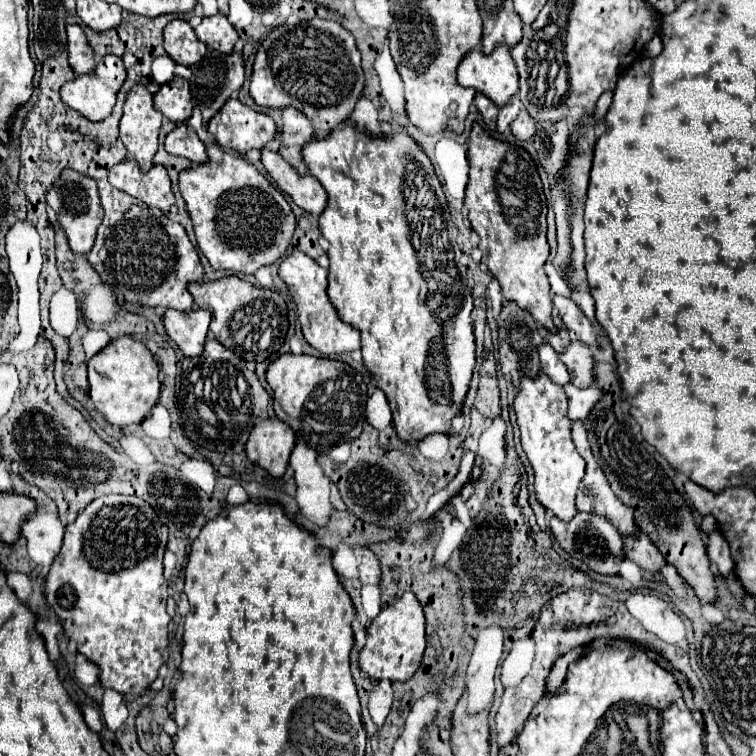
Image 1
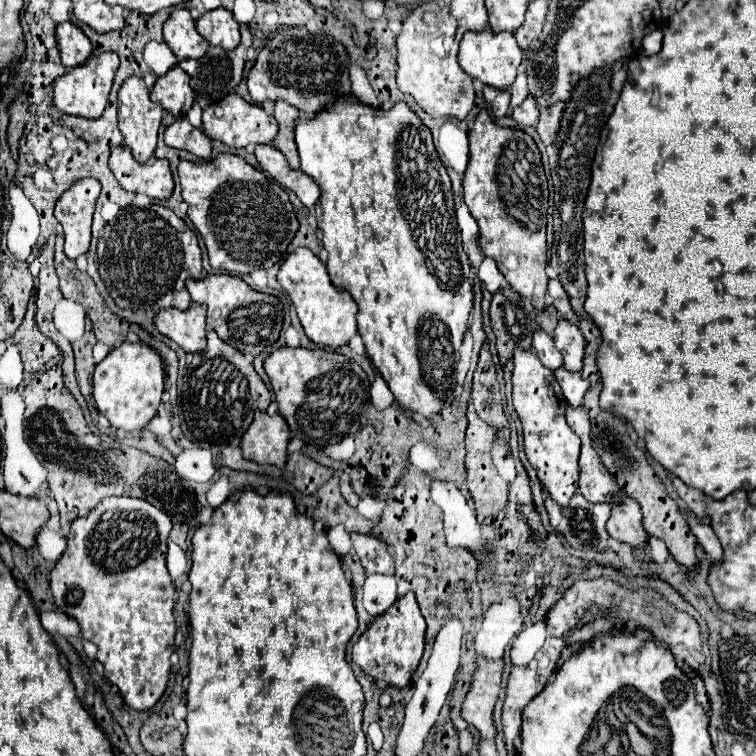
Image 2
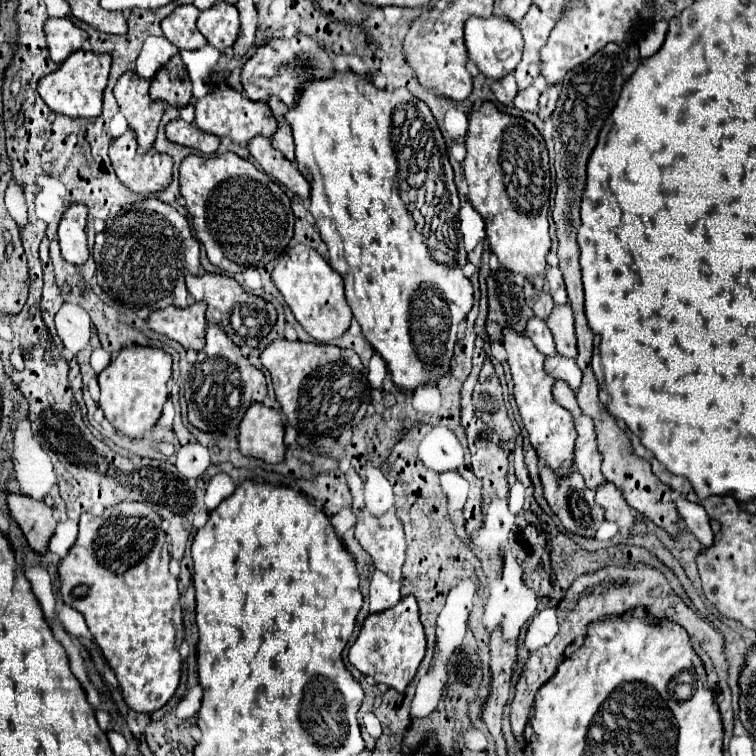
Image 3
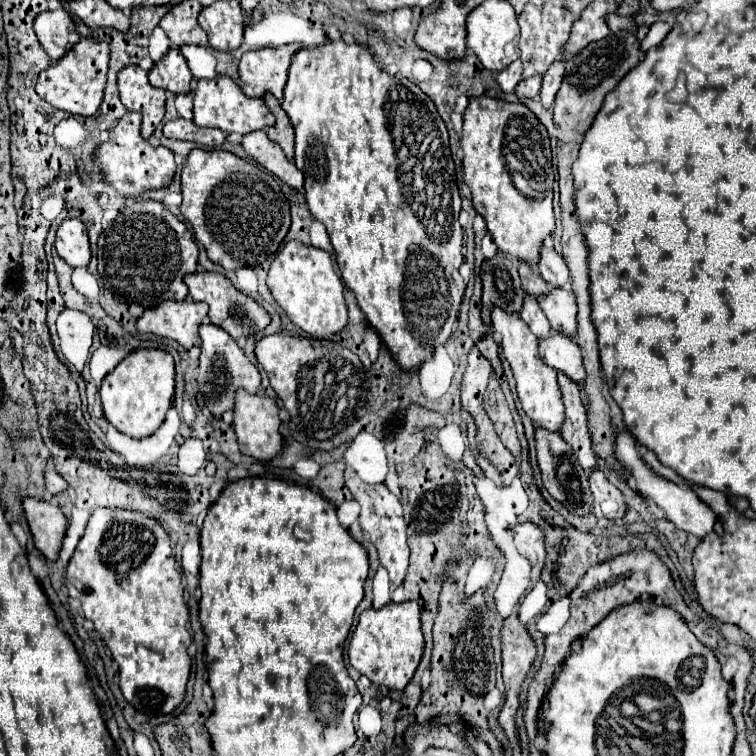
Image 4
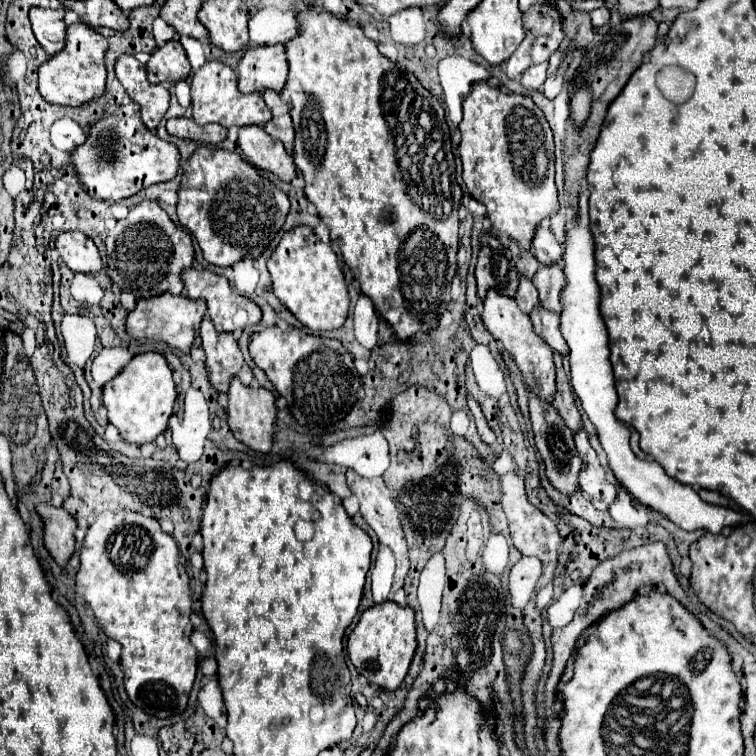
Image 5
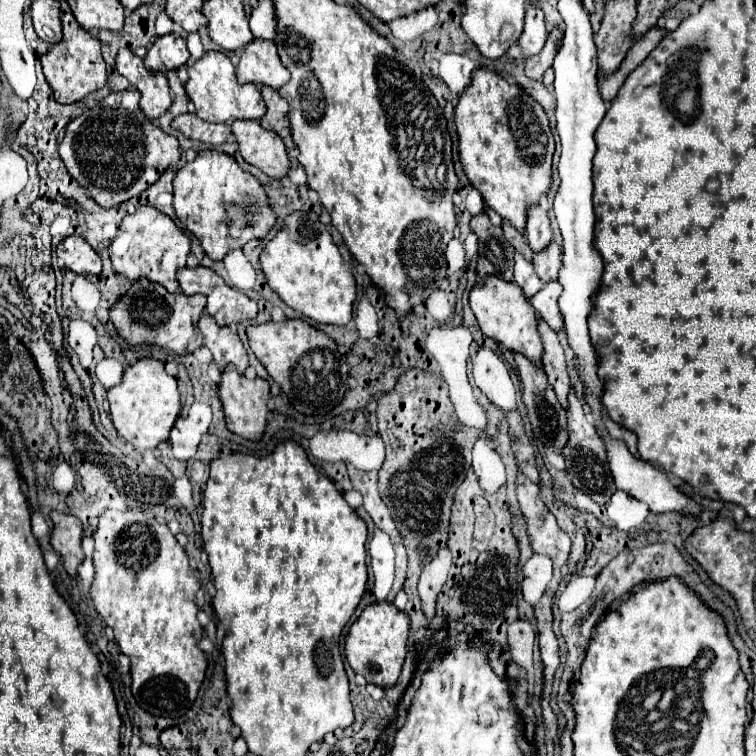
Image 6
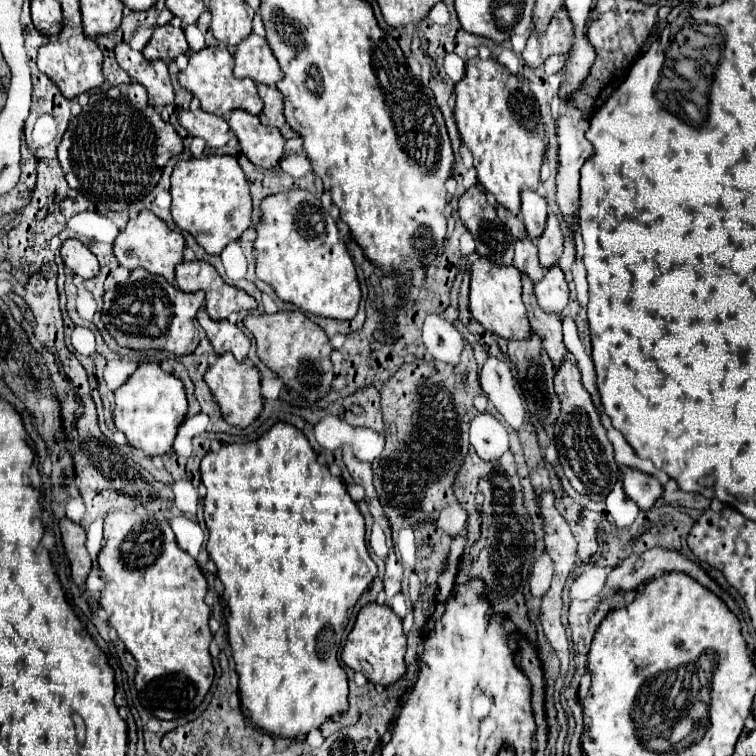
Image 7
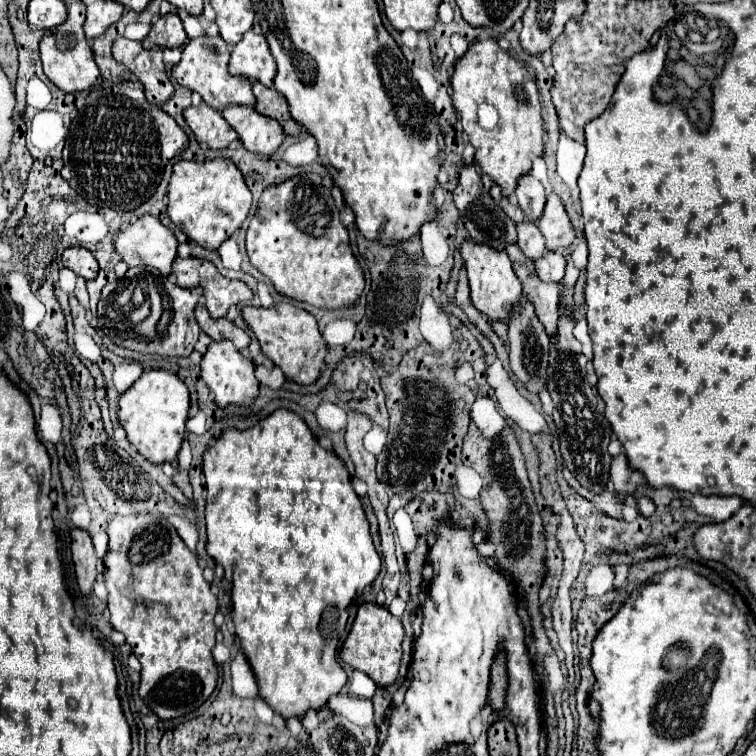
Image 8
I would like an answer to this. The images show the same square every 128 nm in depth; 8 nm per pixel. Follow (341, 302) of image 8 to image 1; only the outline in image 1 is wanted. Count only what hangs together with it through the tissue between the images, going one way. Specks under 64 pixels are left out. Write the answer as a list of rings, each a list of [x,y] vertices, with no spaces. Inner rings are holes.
[[[294,250],[290,256],[286,256],[282,260],[278,274],[286,282],[290,294],[296,300],[298,318],[300,318],[300,324],[302,324],[302,334],[304,334],[306,342],[312,348],[316,348],[324,356],[352,352],[352,350],[360,348],[360,332],[356,332],[352,326],[348,326],[342,320],[338,320],[338,314],[334,312],[334,306],[330,304],[330,300],[326,296],[326,284],[328,284],[326,276],[328,276],[328,270],[318,266],[304,252]]]

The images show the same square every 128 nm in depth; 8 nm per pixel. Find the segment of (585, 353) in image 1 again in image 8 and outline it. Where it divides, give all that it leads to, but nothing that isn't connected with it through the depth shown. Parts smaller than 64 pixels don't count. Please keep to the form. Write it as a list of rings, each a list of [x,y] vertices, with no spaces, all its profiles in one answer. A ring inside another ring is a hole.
[[[556,194],[548,196],[544,214],[538,220],[538,228],[546,240],[546,248],[552,252],[568,248],[576,238],[574,228],[570,224],[570,218],[564,210],[564,204]]]

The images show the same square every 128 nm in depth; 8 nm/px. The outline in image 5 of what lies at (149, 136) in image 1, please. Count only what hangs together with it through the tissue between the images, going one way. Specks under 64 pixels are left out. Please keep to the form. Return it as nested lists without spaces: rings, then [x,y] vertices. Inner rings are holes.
[[[120,56],[116,62],[116,76],[130,100],[140,106],[144,126],[154,132],[168,110],[168,88],[164,84],[150,84],[146,80],[146,68],[134,56]]]

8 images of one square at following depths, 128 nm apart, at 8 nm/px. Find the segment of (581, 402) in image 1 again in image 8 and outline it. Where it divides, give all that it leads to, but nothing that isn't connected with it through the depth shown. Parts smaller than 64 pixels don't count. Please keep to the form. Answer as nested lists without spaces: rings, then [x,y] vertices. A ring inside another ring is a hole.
[[[546,252],[540,260],[536,260],[536,274],[544,282],[560,282],[564,278],[566,260],[560,252]]]

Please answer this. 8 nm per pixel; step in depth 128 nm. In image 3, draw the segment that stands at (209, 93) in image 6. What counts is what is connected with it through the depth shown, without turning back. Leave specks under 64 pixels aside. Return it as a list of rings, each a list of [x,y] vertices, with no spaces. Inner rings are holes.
[[[216,88],[208,96],[196,100],[196,126],[202,132],[214,134],[218,138],[230,138],[236,144],[248,144],[254,136],[270,138],[276,132],[276,120],[270,108],[262,102],[252,102],[232,88]]]

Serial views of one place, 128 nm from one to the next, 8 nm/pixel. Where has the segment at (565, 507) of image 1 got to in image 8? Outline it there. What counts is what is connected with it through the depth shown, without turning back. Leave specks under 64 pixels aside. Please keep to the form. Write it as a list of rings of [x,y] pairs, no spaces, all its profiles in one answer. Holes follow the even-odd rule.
[[[466,240],[462,244],[462,258],[464,258],[466,270],[468,270],[470,294],[472,294],[474,308],[480,310],[490,322],[498,320],[498,322],[508,324],[508,320],[514,312],[514,306],[522,300],[522,284],[512,270],[508,254],[506,252],[496,252],[490,246]]]

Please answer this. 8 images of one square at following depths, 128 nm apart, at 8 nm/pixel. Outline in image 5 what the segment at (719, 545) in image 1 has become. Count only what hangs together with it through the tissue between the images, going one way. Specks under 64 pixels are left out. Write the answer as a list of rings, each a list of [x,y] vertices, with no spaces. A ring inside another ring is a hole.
[[[582,196],[580,200],[580,218],[572,222],[572,228],[568,232],[568,242],[566,242],[566,252],[564,252],[564,262],[566,262],[566,288],[562,294],[562,306],[564,312],[560,314],[560,328],[562,336],[570,346],[570,370],[572,370],[572,388],[578,394],[584,412],[588,414],[590,422],[598,430],[598,440],[606,452],[608,468],[612,470],[614,478],[644,506],[664,514],[668,520],[672,520],[676,526],[680,526],[686,532],[694,530],[708,530],[712,534],[718,534],[724,526],[736,526],[736,524],[746,524],[750,520],[748,514],[740,514],[732,508],[716,506],[704,502],[692,486],[680,484],[674,478],[670,478],[664,468],[658,462],[646,462],[638,460],[636,454],[630,450],[630,430],[616,418],[614,410],[618,404],[618,394],[614,388],[614,378],[612,378],[612,364],[610,364],[610,350],[608,350],[608,334],[606,326],[600,318],[600,288],[594,278],[596,262],[594,262],[594,240],[592,232],[588,226],[588,198]]]

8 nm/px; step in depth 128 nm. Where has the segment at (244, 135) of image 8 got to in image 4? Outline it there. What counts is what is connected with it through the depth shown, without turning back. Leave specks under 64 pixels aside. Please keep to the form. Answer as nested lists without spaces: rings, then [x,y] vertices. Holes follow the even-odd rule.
[[[256,130],[252,134],[244,136],[242,142],[246,154],[258,162],[262,168],[266,168],[270,174],[278,176],[282,182],[286,182],[290,188],[298,190],[304,186],[304,176],[302,172],[284,156],[282,148],[268,140],[264,130]]]

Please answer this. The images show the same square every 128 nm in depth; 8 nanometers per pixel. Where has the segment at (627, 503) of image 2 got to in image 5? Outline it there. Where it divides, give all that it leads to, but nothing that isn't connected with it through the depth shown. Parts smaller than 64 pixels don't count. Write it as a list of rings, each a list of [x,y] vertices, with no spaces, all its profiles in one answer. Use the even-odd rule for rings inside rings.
[[[582,430],[574,436],[576,448],[582,458],[582,472],[580,472],[580,488],[588,494],[590,502],[598,510],[608,510],[616,500],[616,484],[608,480],[606,468],[600,464],[596,450],[588,442],[588,434]]]

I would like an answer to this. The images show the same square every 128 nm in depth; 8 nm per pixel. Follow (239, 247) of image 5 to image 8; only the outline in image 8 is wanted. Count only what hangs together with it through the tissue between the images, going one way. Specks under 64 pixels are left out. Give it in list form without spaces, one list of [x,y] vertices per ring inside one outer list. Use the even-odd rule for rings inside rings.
[[[180,160],[174,164],[168,186],[168,216],[180,230],[206,250],[218,250],[246,220],[252,204],[252,194],[232,160]]]

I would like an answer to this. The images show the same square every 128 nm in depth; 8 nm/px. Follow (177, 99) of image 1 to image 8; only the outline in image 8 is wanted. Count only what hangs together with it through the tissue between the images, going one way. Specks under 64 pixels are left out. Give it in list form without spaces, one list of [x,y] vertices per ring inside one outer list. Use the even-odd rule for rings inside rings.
[[[168,14],[168,16],[160,16],[152,24],[152,32],[142,42],[142,46],[146,50],[150,50],[154,46],[158,46],[158,48],[182,48],[186,40],[188,40],[188,36],[182,28],[182,20],[178,18],[178,14]]]

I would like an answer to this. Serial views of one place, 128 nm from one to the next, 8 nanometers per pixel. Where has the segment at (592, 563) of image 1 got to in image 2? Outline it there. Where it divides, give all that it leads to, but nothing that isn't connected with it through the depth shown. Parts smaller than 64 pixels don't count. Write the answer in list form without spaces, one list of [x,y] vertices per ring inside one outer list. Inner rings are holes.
[[[576,494],[566,508],[548,498],[546,512],[550,516],[550,524],[566,538],[574,550],[604,552],[608,548],[608,504],[590,504],[580,494]]]

